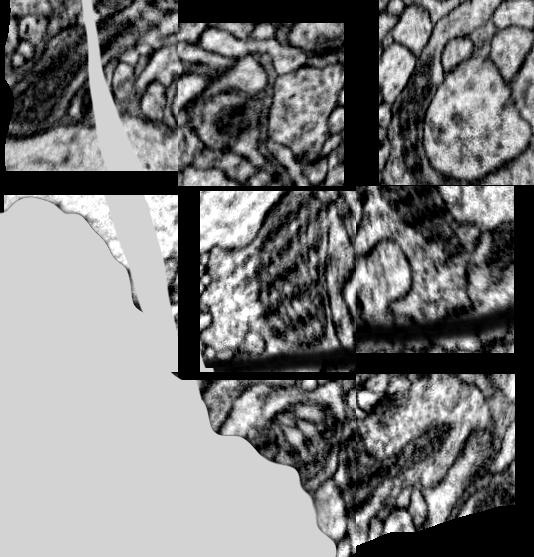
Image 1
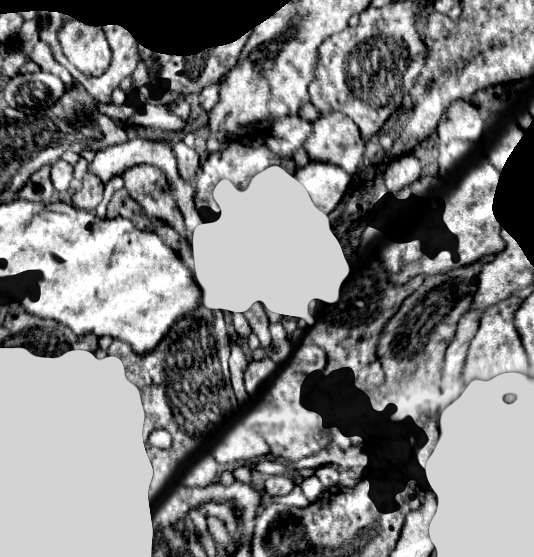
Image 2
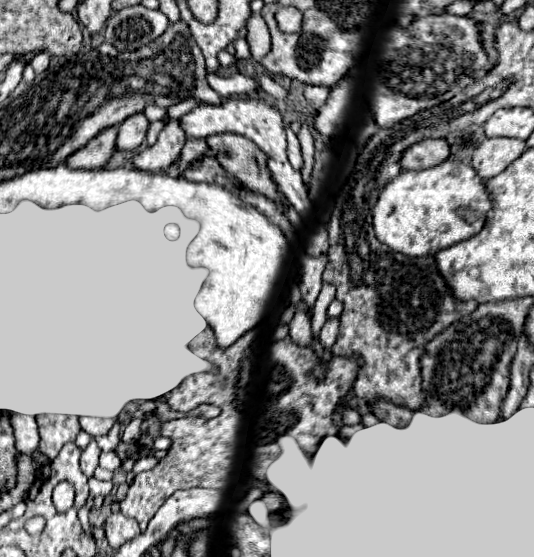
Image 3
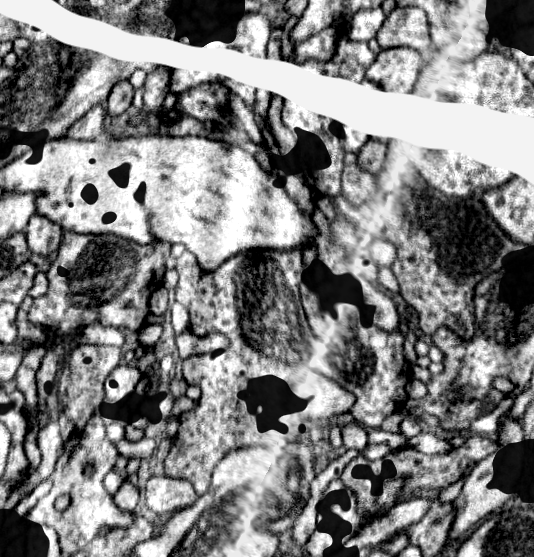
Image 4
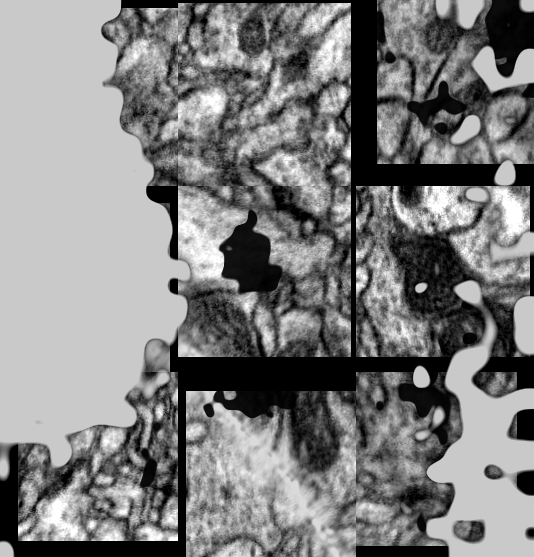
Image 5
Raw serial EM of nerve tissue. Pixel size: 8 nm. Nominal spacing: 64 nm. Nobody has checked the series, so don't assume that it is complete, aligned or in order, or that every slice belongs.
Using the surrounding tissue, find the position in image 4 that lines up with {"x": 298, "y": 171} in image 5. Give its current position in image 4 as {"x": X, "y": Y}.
{"x": 317, "y": 126}

